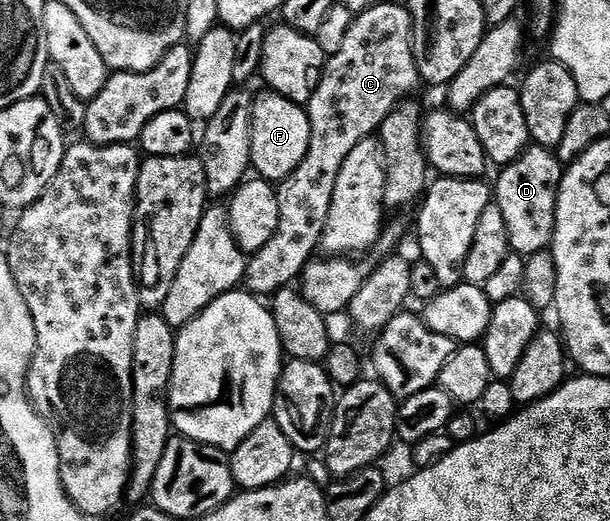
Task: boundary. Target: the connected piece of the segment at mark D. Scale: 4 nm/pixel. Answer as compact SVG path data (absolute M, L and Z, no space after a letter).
M529 148L517 162L503 167L494 182L494 209L503 222L513 255L531 256L547 251L555 218L556 188L562 177L561 167L548 148Z

